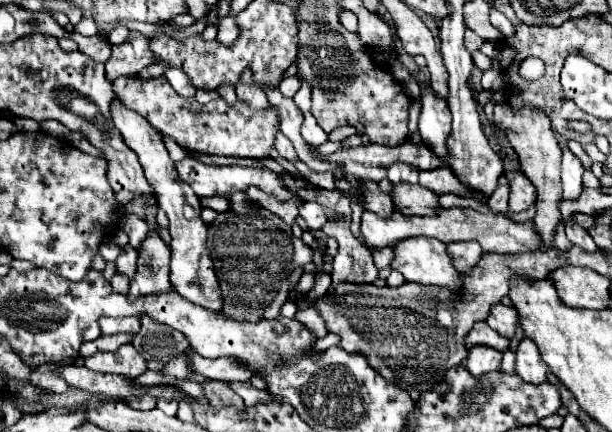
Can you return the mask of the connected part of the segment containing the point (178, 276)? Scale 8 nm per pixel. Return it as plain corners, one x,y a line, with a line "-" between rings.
113,100
113,122
123,134
125,144
139,156
139,162
145,170
149,184
153,184
157,192
159,208
165,210
169,218
169,232
171,232
171,286
193,304
203,308
221,312
223,310
223,296
217,282
215,266
211,260
211,252
207,248
207,226
201,220
201,202
197,194
185,184
177,170
175,162
169,158
169,152
159,136
159,132
135,110
121,104
121,100

